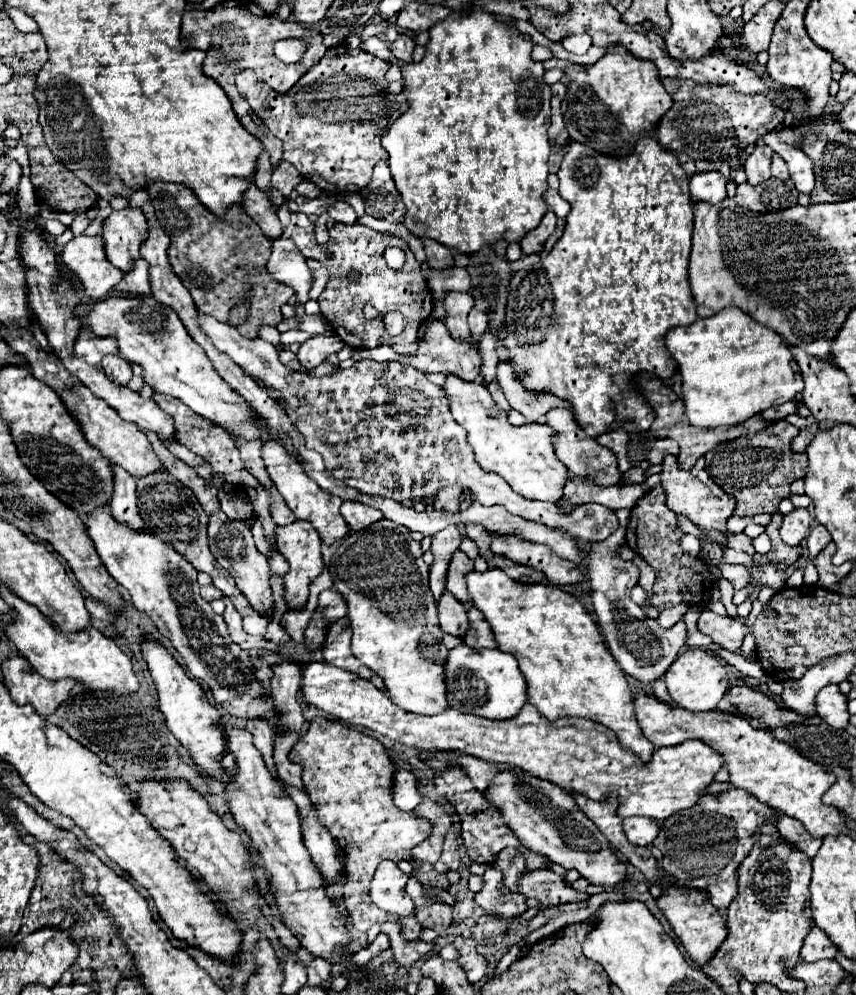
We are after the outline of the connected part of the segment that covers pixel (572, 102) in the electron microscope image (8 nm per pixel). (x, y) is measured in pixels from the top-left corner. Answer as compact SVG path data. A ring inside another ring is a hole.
M623 45L611 47L605 57L587 69L559 59L549 59L543 67L563 67L571 79L567 87L569 103L563 111L569 137L607 157L623 159L631 155L639 137L653 135L653 127L657 127L659 119L663 119L673 103L659 81L655 63L631 55Z

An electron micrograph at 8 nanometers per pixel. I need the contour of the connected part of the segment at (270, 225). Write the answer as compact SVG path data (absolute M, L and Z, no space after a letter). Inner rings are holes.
M251 185L247 189L243 209L261 227L261 231L265 233L267 239L273 241L273 239L279 239L283 235L283 227L281 227L281 223L277 219L277 211L273 209L267 193L259 191L255 185Z

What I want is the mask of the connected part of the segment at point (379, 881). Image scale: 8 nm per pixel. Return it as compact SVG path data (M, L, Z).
M381 861L371 881L371 899L379 909L395 913L403 919L403 937L417 939L421 925L413 915L413 899L407 895L407 875L401 873L395 861Z

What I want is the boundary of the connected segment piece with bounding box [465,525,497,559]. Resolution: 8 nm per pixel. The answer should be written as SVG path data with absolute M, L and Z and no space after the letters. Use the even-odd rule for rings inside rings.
M465 525L465 535L479 545L481 557L489 559L489 555L491 555L489 545L491 545L491 541L493 541L497 535L489 535L489 531L485 531L485 527L477 527L477 525Z

